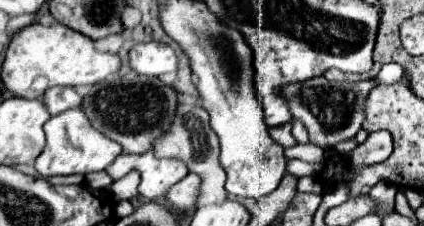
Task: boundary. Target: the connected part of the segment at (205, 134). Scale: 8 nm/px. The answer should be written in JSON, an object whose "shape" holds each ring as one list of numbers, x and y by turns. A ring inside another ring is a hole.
{"shape":[[177,104,175,118,171,122,169,132,161,136,161,140,153,142,153,152,157,158,179,158,185,160,189,172,195,172,201,178,199,194,197,194,197,208,205,204,221,204,227,198,225,192,225,172,219,162,219,138,209,126,209,116,201,106]]}

